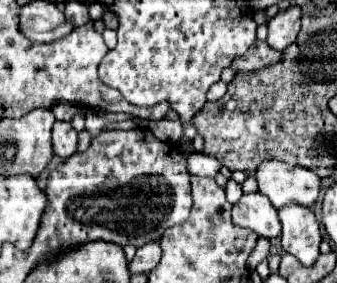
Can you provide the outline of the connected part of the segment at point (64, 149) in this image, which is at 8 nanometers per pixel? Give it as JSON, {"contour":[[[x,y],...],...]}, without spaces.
{"contour":[[[69,122],[53,124],[53,150],[63,160],[77,150],[77,132]]]}

